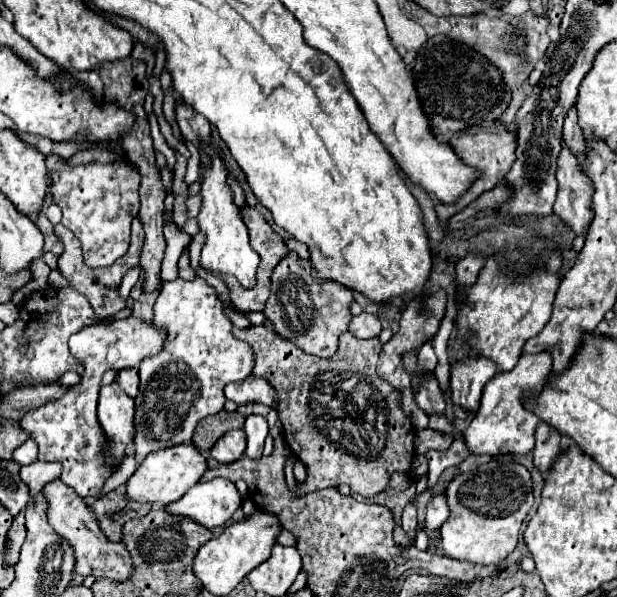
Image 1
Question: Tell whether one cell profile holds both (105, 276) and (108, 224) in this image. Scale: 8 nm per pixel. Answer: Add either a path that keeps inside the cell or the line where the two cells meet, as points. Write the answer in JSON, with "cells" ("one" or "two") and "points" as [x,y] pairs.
{"cells":"two","points":[[61,222],[80,240],[86,265],[88,267],[100,268],[109,267],[116,259],[126,254],[131,241],[132,221],[139,216]]}

